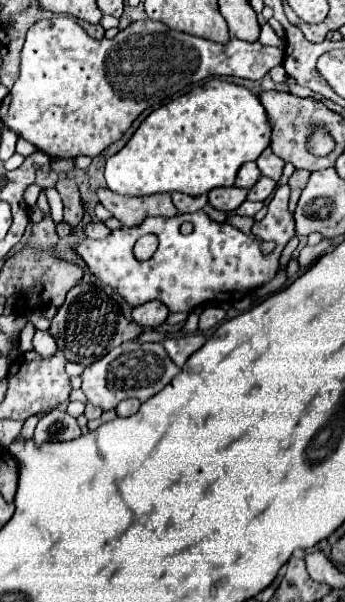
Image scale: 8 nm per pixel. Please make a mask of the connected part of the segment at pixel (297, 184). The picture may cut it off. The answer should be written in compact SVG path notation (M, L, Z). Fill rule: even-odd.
M297 169L297 171L289 177L289 187L291 187L289 209L291 209L291 211L295 209L295 205L297 205L297 201L299 201L299 195L301 195L301 191L305 189L307 181L309 181L309 171L305 171L305 169Z

